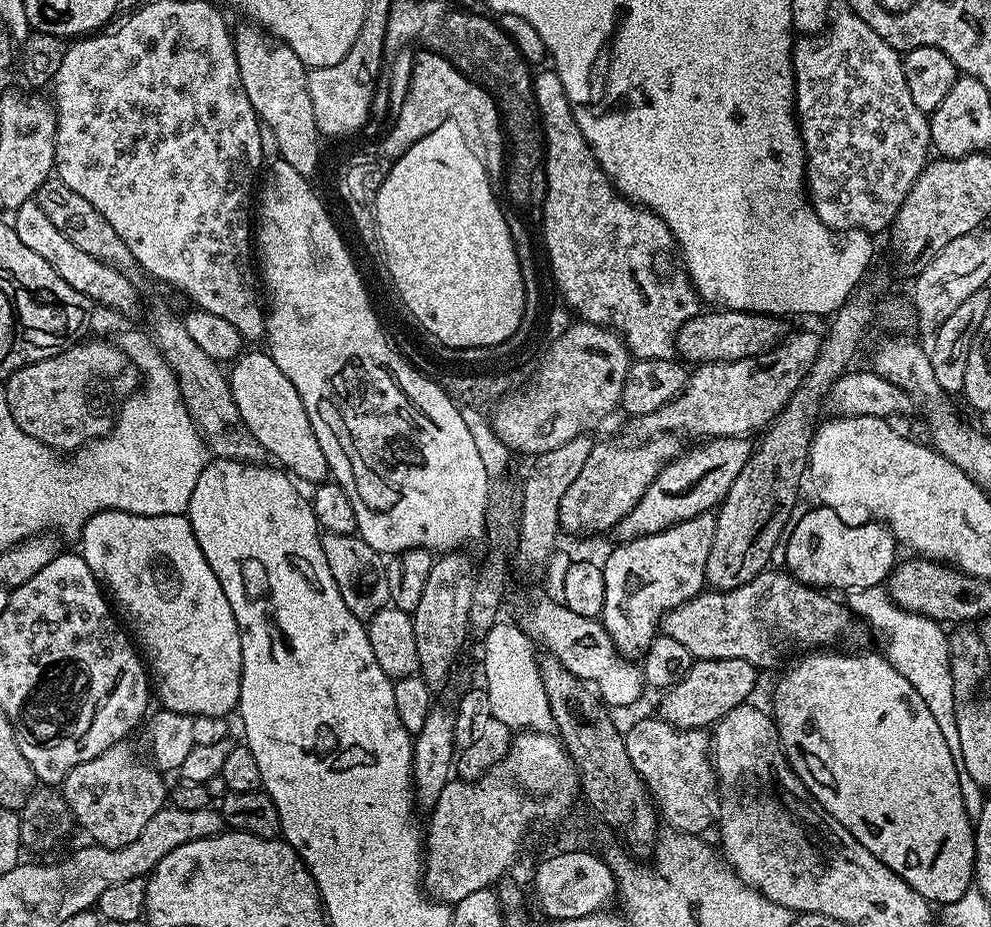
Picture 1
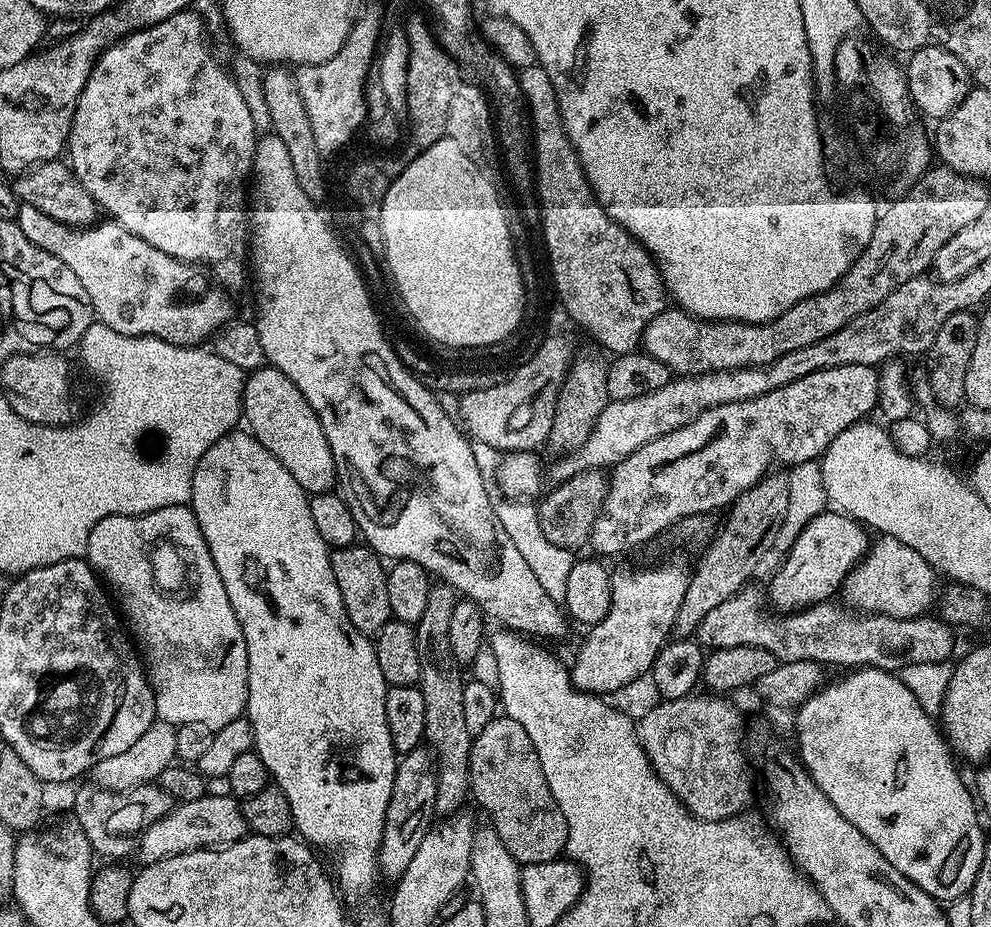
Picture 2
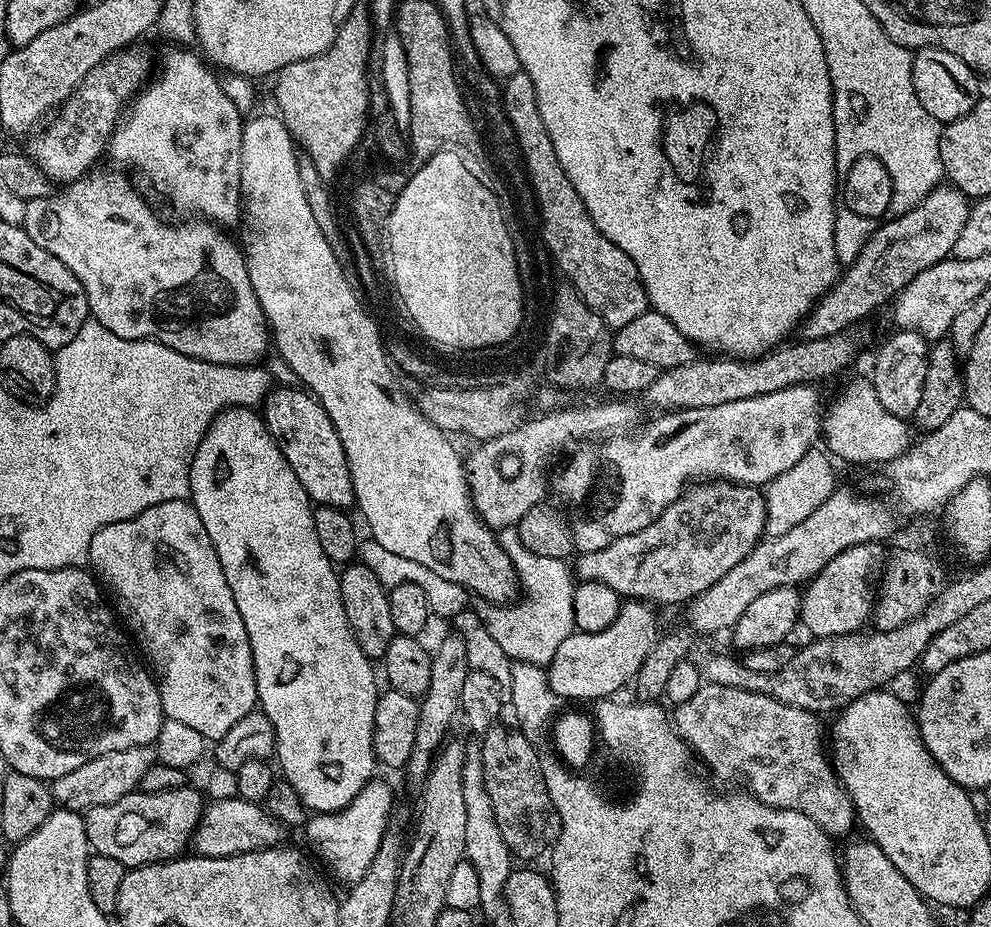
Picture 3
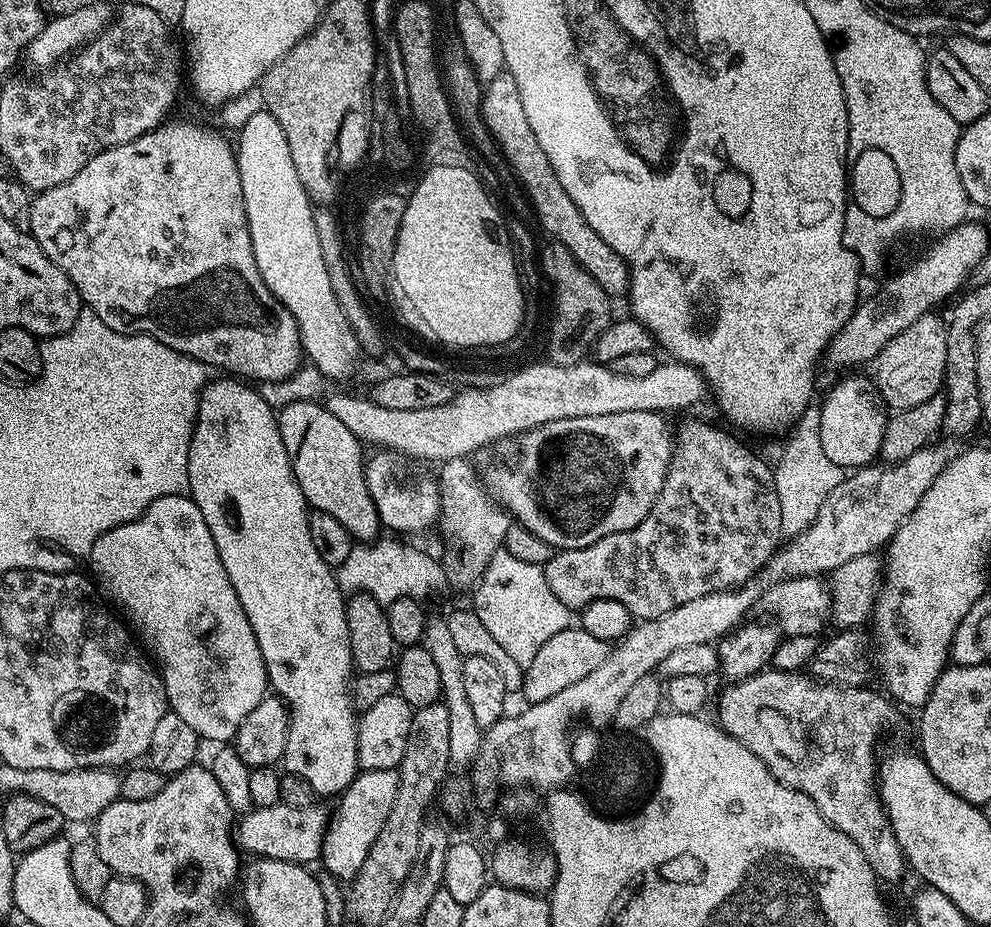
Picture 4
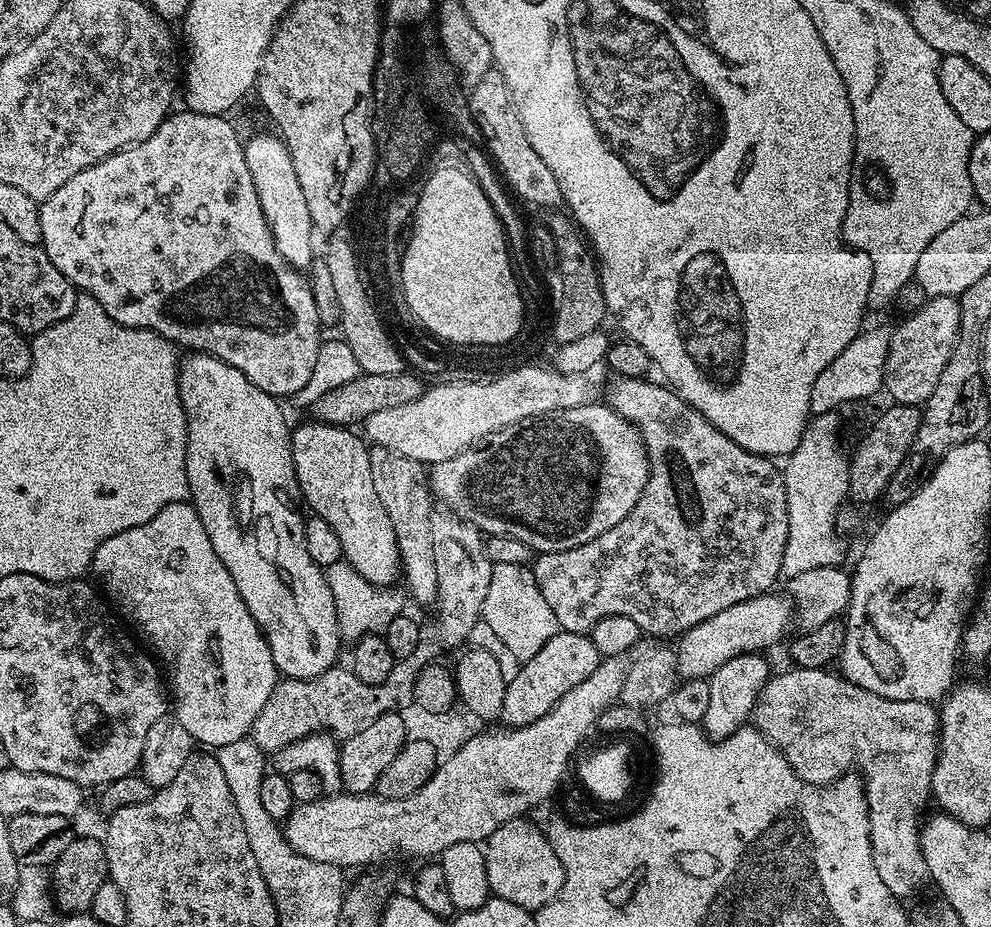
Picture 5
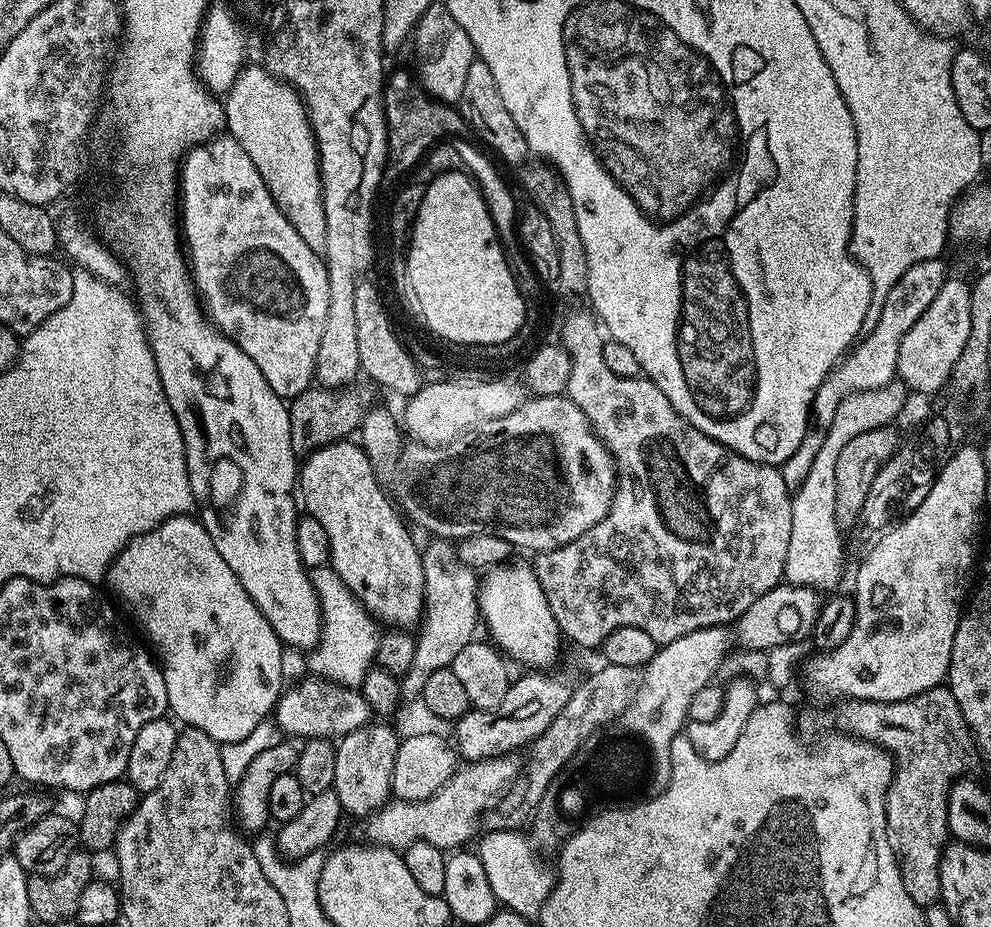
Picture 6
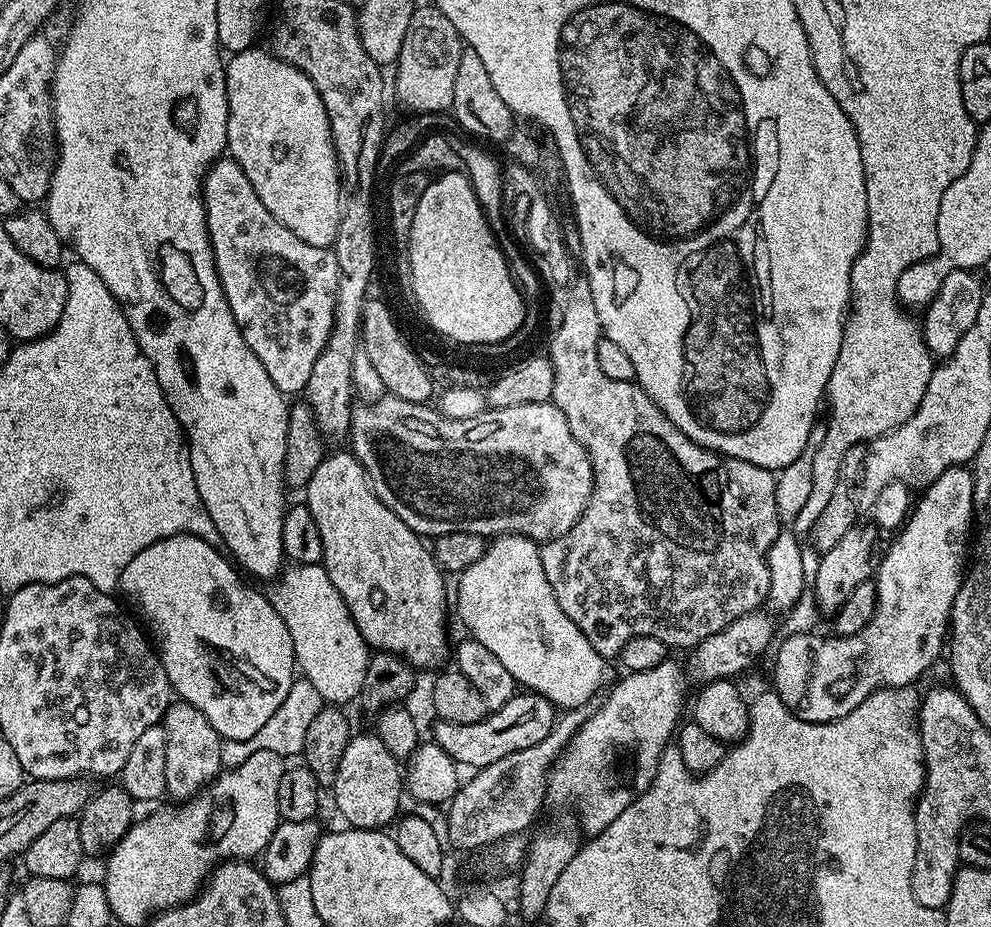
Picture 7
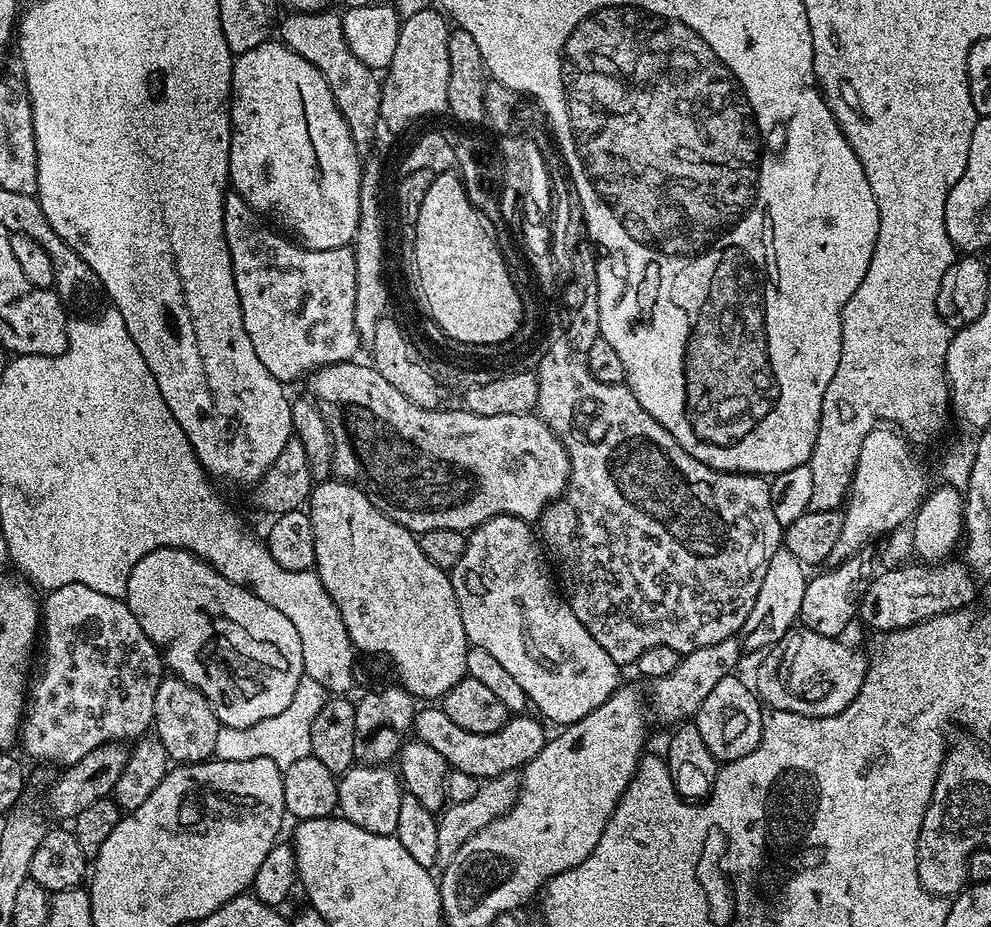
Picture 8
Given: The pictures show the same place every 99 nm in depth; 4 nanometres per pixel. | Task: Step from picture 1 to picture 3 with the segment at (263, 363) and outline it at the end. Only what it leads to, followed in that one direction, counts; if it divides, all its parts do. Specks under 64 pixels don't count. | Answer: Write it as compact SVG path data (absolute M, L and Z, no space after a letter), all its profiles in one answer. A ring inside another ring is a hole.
M273 387L262 405L264 424L270 430L278 450L282 450L290 470L294 470L298 482L302 482L313 505L351 509L355 505L356 495L350 478L350 466L346 462L346 450L342 450L342 438L338 438L338 430L334 422L330 422L320 401L303 387L295 387Z

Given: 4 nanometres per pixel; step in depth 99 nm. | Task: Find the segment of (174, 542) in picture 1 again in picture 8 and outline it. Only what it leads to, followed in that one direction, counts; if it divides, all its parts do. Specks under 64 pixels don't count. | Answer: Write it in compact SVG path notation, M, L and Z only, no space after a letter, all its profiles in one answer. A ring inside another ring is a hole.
M184 548L147 552L128 575L126 603L142 630L162 650L167 667L208 699L224 728L249 728L254 722L262 722L262 718L282 714L290 706L294 690L298 690L298 682L304 675L302 642L298 630L294 630L294 622L282 610L274 610L274 606L262 602L249 588L222 578L205 560Z

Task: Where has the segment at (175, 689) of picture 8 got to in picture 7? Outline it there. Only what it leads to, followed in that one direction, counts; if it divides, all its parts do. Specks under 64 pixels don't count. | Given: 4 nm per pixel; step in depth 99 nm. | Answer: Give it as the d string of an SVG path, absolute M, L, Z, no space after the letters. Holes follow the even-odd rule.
M183 702L168 705L162 727L166 734L166 793L176 802L185 802L220 775L222 738L214 726L206 722L206 714L202 714L202 710Z

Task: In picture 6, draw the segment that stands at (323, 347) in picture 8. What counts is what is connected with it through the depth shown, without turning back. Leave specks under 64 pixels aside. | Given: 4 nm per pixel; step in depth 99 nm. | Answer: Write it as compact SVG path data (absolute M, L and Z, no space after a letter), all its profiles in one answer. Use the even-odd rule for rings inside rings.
M217 134L204 144L198 144L184 153L182 163L178 168L178 224L182 229L182 244L186 249L186 259L190 265L190 275L200 297L201 305L207 319L223 336L230 338L253 360L258 370L262 370L262 378L270 382L270 390L274 394L291 398L302 394L302 390L313 387L316 375L316 359L318 358L318 342L322 342L322 326L326 322L326 306L330 306L330 282L328 271L324 265L321 253L315 248L306 246L306 242L289 222L283 210L276 204L262 176L250 157L234 137L229 134Z

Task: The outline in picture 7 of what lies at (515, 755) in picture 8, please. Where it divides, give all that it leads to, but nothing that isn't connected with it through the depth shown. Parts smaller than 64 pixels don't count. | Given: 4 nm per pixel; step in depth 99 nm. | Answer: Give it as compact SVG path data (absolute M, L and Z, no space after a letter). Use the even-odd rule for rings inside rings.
M527 690L512 696L506 706L489 711L483 720L473 724L455 724L440 720L437 723L434 742L456 760L457 765L469 764L472 770L479 770L498 762L498 758L506 758L506 754L514 754L517 750L527 750L530 746L542 742L546 734L556 724L558 709L545 696Z

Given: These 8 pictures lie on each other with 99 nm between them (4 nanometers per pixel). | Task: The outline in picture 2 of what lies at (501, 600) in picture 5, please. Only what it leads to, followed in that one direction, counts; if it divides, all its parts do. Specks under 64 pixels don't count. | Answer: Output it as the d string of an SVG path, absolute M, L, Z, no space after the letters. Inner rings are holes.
M472 440L471 450L474 462L477 463L479 473L486 486L487 497L494 506L495 516L502 525L502 530L513 539L514 546L518 546L522 556L529 562L530 568L537 575L539 582L556 603L563 603L566 594L566 585L570 576L570 568L574 565L576 558L571 549L554 546L547 541L542 532L539 509L531 502L522 498L506 497L497 482L497 471L503 460L503 453L489 446L486 442ZM532 504L532 505L531 505Z

